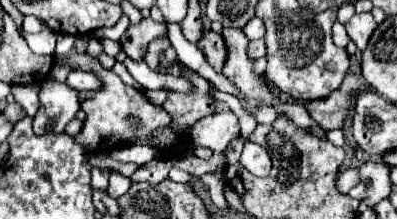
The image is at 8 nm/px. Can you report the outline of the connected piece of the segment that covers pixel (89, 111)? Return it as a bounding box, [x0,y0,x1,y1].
[54,52,172,152]

